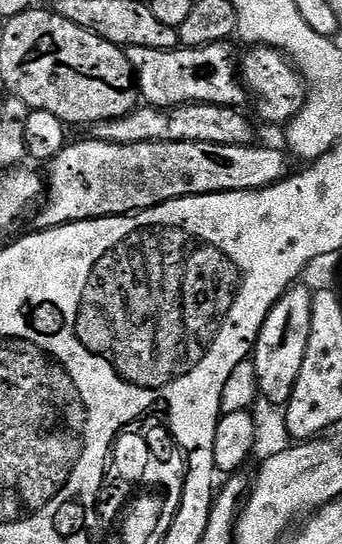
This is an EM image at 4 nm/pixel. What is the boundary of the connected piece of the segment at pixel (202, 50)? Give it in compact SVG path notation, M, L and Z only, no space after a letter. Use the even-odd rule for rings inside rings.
M215 43L205 47L186 47L174 51L159 51L153 47L129 47L126 54L145 104L159 107L181 107L187 103L213 103L223 107L239 108L246 96L246 87L238 74L238 55L232 52L233 44Z

